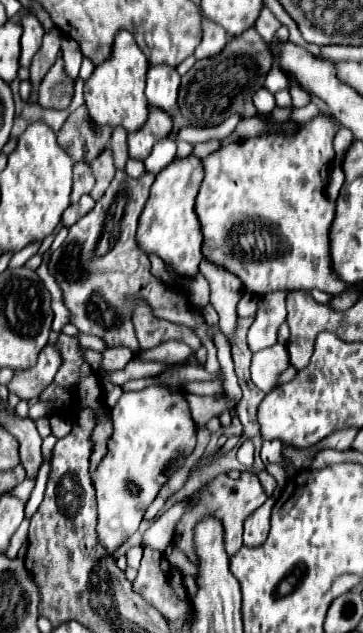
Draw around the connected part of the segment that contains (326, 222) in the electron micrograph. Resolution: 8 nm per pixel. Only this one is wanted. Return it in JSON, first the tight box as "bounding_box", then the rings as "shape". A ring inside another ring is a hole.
{"bounding_box":[195,117,347,295],"shape":[[[317,117],[301,123],[297,135],[261,133],[225,145],[201,159],[205,177],[195,199],[195,213],[203,233],[203,257],[235,273],[249,293],[265,295],[271,291],[313,287],[333,295],[345,291],[347,285],[335,277],[329,259],[327,235],[335,215],[335,203],[325,195],[323,177],[323,173],[329,175],[327,169],[335,157],[333,137],[337,129],[337,121]],[[243,217],[247,219],[243,221]],[[251,217],[259,221],[251,221]],[[235,223],[241,225],[241,235],[233,235]],[[267,225],[271,225],[275,233],[269,235]],[[271,237],[275,243],[273,251],[259,253],[255,259],[237,257],[231,249],[231,245],[243,247],[245,251],[265,249]]]}

